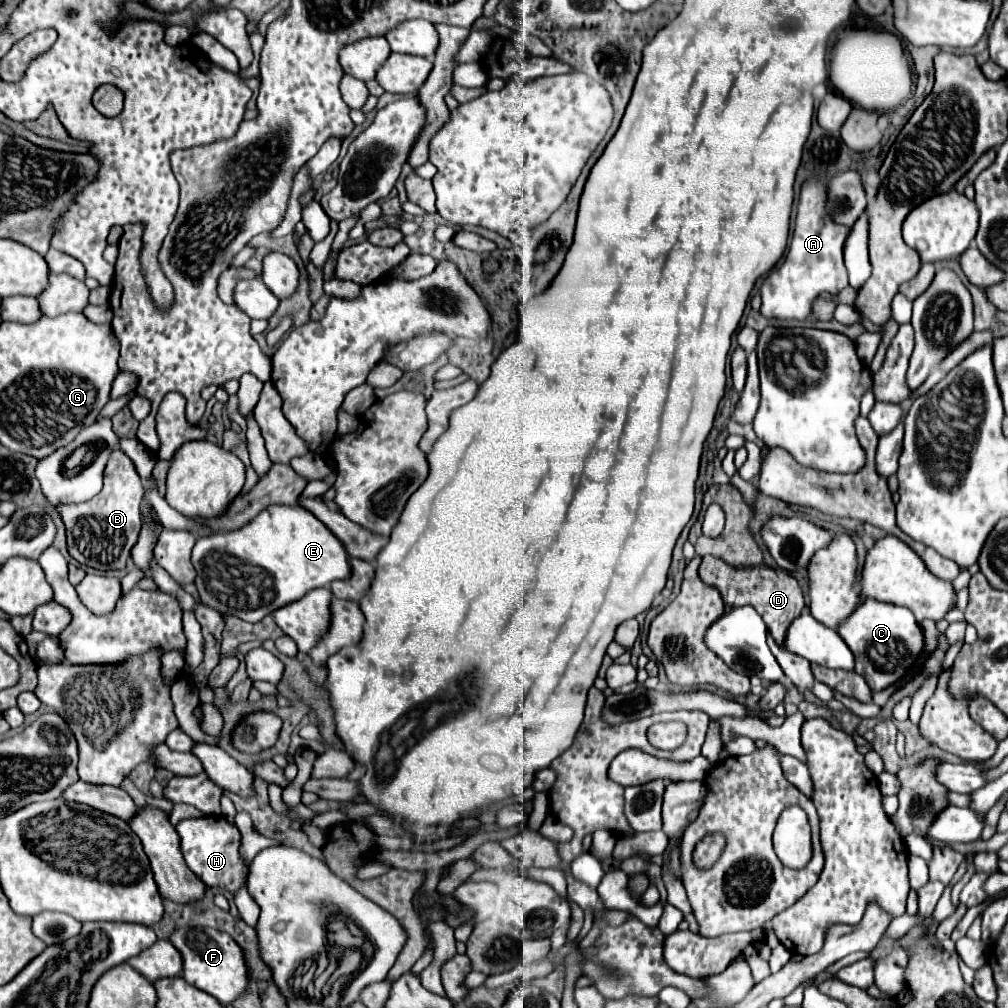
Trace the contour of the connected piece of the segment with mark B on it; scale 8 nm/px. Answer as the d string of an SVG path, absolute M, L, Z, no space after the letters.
M114 451L104 471L102 491L84 503L62 503L58 513L66 525L68 553L82 565L110 571L124 569L130 549L140 533L140 505L144 497L144 485L134 469L134 463L122 453Z

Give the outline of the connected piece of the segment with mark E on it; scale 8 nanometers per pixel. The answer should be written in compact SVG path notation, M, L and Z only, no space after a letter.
M272 505L264 509L242 529L200 537L194 545L194 567L198 569L194 585L198 587L200 601L220 613L234 615L250 623L262 621L282 605L302 599L312 589L330 587L332 581L352 577L346 545L334 533L330 533L330 529L322 525L322 521L318 521L308 509L288 505Z

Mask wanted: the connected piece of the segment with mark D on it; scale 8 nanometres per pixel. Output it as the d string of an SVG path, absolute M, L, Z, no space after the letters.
M704 557L698 569L698 575L702 581L708 585L716 587L724 599L724 605L728 611L740 607L740 605L752 605L768 625L768 631L772 633L774 641L784 647L786 631L790 623L802 615L806 603L804 603L804 593L798 585L798 581L788 575L786 571L776 571L776 575L770 579L764 571L764 567L730 567L724 561L716 557Z

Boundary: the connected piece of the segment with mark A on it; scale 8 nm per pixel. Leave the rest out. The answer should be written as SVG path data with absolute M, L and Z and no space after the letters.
M808 179L802 185L790 251L786 253L784 263L778 267L778 271L770 273L760 287L760 313L768 319L806 319L810 315L812 301L820 293L838 295L848 285L846 267L842 261L842 247L850 229L834 225L830 217L822 213L822 201L826 201L826 189L822 189L822 185L824 183L820 179Z

